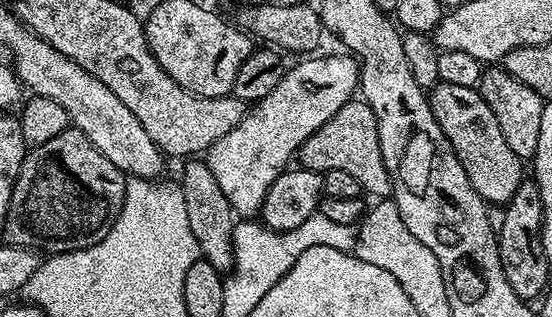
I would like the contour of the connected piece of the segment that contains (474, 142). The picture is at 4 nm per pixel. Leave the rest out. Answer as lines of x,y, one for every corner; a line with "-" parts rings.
441,80
428,91
427,97
439,128
443,128
455,156
463,164
463,172
467,172
467,180
471,180
471,188
475,188
487,204
510,202
523,177
523,159
511,152
495,120
495,112
487,108
480,89
473,87
472,90
461,82

